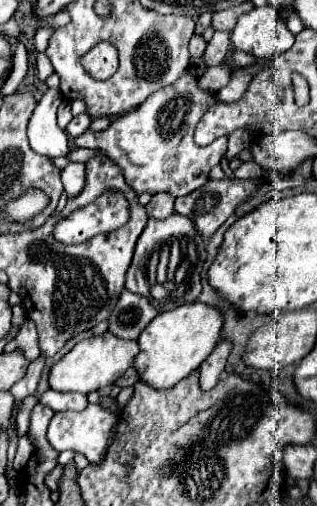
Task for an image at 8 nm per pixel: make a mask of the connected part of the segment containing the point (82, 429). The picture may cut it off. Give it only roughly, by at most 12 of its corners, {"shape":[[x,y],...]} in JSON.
{"shape":[[100,405],[56,413],[48,443],[98,463],[116,415]]}

